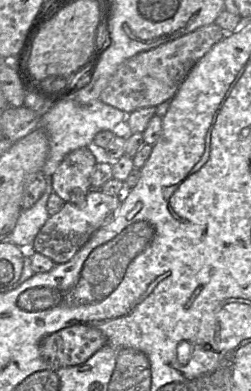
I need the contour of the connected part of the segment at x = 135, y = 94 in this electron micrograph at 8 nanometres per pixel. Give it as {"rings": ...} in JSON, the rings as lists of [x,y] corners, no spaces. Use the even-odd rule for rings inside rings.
{"rings":[[[215,23],[202,26],[123,62],[109,80],[99,99],[126,114],[145,107],[156,107],[170,101],[193,66],[220,40],[224,30]]]}

